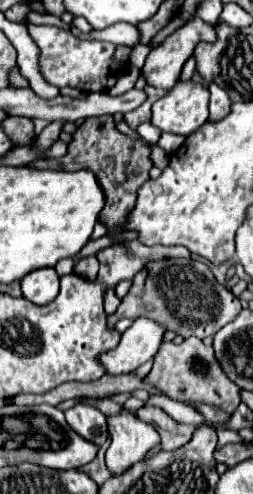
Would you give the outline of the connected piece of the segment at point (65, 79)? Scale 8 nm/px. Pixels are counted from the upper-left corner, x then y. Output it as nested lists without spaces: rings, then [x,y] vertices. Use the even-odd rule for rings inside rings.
[[[30,24],[28,30],[40,48],[40,70],[42,70],[44,78],[58,88],[70,86],[70,88],[84,90],[86,94],[90,94],[94,90],[106,92],[116,84],[118,76],[122,76],[122,74],[112,74],[114,52],[116,52],[116,44],[112,44],[112,42],[82,40],[82,38],[76,38],[72,32],[62,30],[58,26],[34,26],[34,24]],[[80,86],[88,86],[88,88],[80,88]]]

